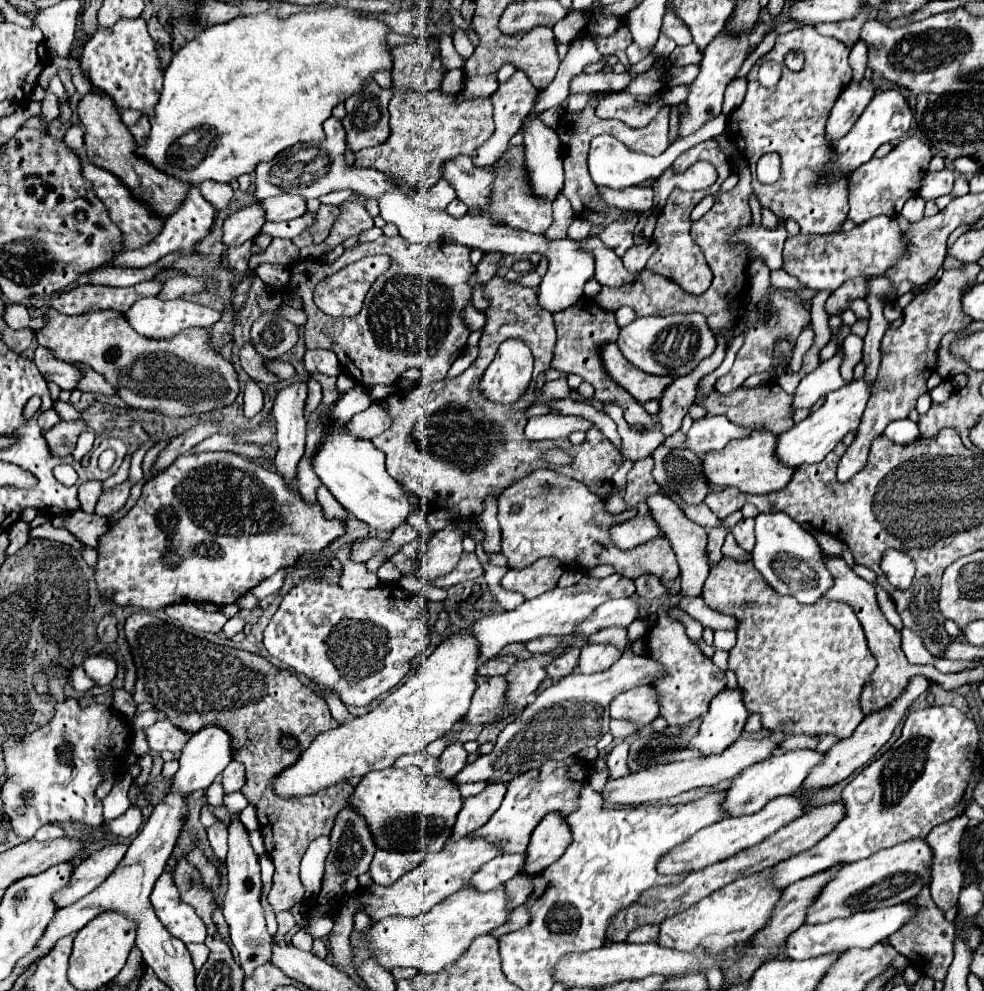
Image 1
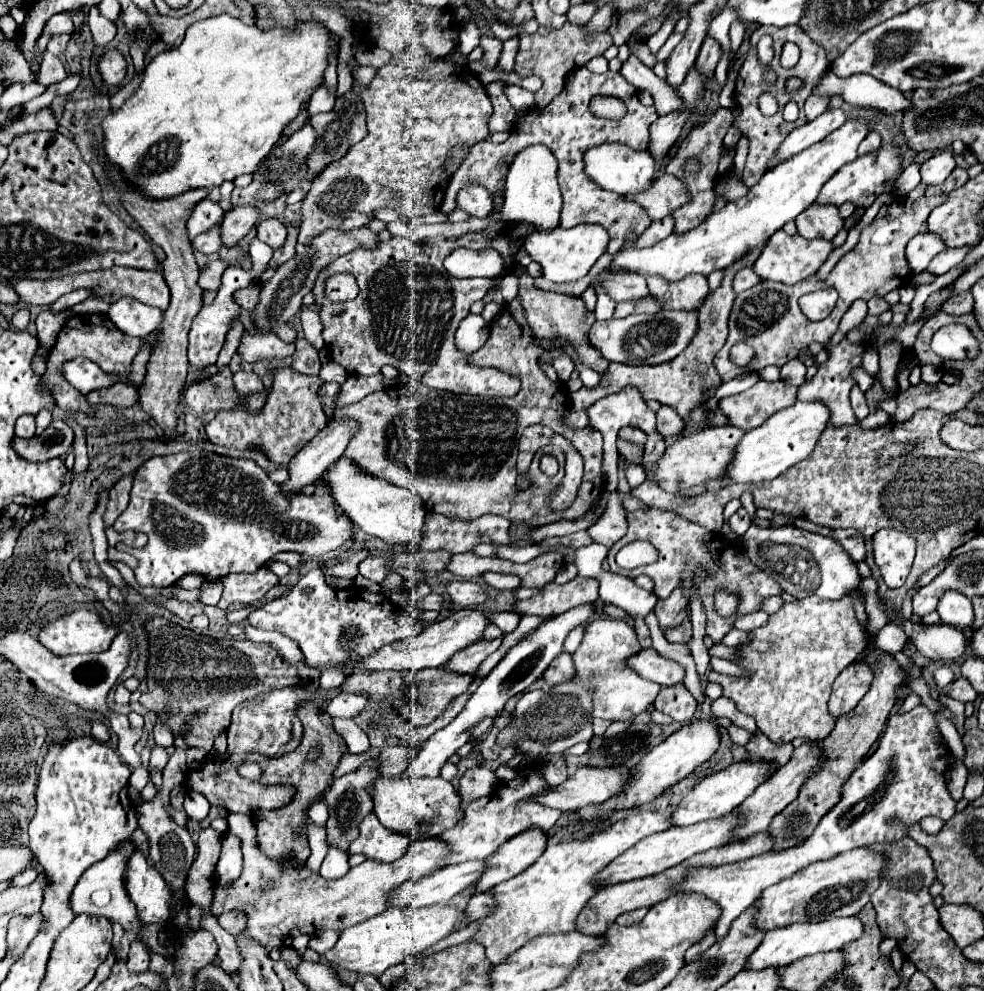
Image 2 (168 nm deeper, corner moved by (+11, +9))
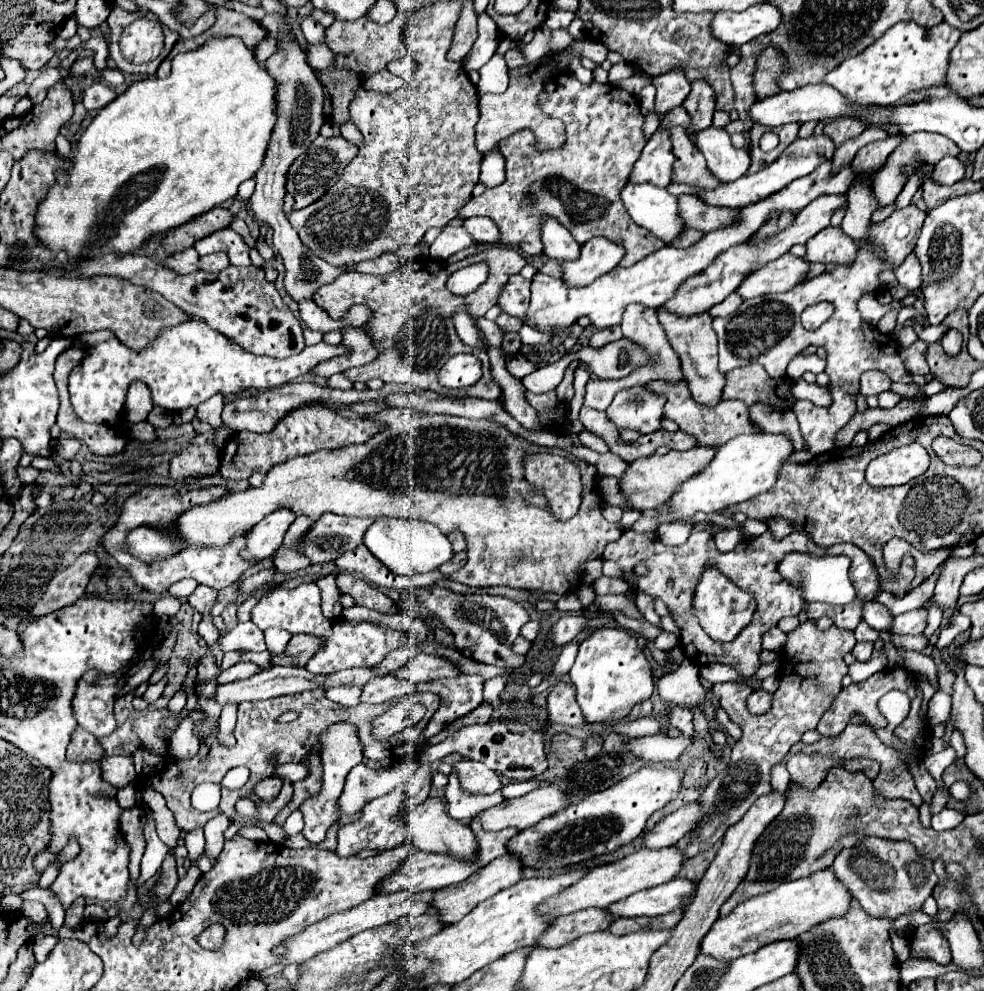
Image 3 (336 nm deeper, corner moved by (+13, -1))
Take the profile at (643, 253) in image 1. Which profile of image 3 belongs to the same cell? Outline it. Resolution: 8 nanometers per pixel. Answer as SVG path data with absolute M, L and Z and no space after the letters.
M688 228L688 230L684 232L684 236L676 242L676 246L680 246L680 248L688 248L690 244L696 244L696 240L700 240L700 236L704 236L704 232Z

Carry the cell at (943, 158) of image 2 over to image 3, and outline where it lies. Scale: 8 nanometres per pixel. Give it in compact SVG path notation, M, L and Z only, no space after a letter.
M946 156L946 158L942 158L942 160L936 164L932 178L934 178L938 184L950 186L950 184L962 180L964 174L966 174L966 164L964 164L960 158Z

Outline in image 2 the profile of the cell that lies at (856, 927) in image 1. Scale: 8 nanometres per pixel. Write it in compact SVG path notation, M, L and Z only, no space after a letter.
M846 916L846 918L830 918L824 922L796 922L792 926L784 926L782 930L768 930L762 944L754 950L754 954L748 958L746 968L760 970L766 966L788 966L790 962L818 954L818 952L830 952L830 950L840 950L842 946L858 940L864 932L864 924L858 916Z

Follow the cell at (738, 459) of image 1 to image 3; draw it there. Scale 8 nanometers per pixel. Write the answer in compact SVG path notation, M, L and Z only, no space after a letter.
M696 446L692 450L686 452L668 452L666 456L658 456L652 454L648 458L640 458L634 460L632 464L628 464L624 476L620 478L620 490L626 498L626 506L638 512L646 512L646 510L656 510L660 508L664 502L670 500L670 496L674 494L674 490L678 488L680 482L688 480L688 476L692 478L696 472L704 470L708 466L708 460L714 458L714 448L708 446Z

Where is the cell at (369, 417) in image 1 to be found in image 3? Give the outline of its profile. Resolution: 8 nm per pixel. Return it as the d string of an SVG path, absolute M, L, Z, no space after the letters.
M280 508L274 514L266 516L260 524L256 524L250 530L246 548L242 548L240 556L244 556L244 560L254 560L254 562L270 558L280 548L282 538L292 522L294 522L294 516L286 508Z

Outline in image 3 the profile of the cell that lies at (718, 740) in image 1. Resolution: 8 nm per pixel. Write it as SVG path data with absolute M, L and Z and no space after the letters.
M642 768L622 782L606 788L602 792L594 792L580 800L578 804L570 804L556 812L556 816L546 816L532 828L520 830L506 844L508 852L520 860L522 868L534 870L560 870L564 866L580 864L592 860L596 856L614 852L616 848L632 842L642 834L646 820L652 812L662 808L666 802L676 798L680 792L682 772L674 768Z

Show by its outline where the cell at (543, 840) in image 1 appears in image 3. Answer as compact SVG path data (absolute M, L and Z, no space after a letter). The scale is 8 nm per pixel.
M504 854L504 856L496 858L496 860L492 860L492 864L486 864L484 868L480 868L478 872L474 872L468 880L462 880L460 884L450 884L448 888L438 890L436 896L434 896L434 908L436 908L436 912L444 912L444 924L458 922L478 902L488 900L490 896L494 896L496 892L500 892L504 888L510 888L512 884L516 884L520 880L520 876L522 876L522 864L514 856Z

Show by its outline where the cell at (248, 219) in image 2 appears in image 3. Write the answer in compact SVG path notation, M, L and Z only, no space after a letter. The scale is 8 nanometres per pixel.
M216 252L216 254L208 254L200 258L200 270L204 272L220 272L228 266L228 256L224 252Z

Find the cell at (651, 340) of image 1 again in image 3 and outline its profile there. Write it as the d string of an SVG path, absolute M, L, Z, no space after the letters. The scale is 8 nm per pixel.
M616 340L600 350L584 346L576 354L576 360L584 360L592 374L600 380L618 380L628 376L634 368L642 366L648 356L630 340Z

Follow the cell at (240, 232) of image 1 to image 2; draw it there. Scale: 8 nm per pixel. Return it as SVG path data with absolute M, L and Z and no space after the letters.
M218 224L218 226L212 226L206 234L196 236L192 244L194 244L194 248L196 248L198 252L204 252L204 254L218 252L218 250L222 248L222 238L220 238L220 234L222 234L222 226L220 226L220 224Z

